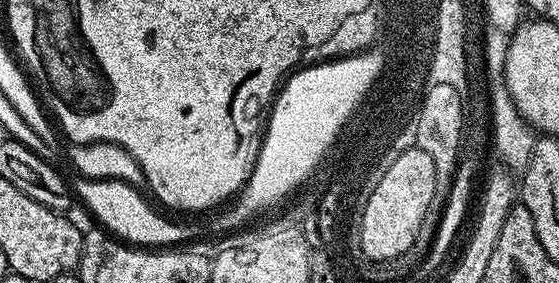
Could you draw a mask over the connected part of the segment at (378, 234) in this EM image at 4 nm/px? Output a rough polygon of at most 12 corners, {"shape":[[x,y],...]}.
{"shape":[[405,148],[360,213],[371,262],[406,252],[433,197],[434,160]]}

